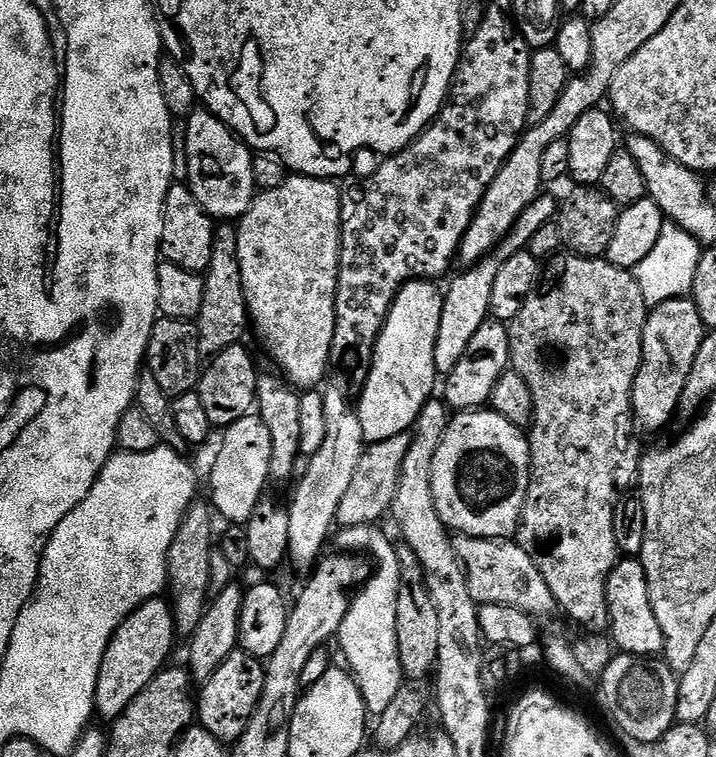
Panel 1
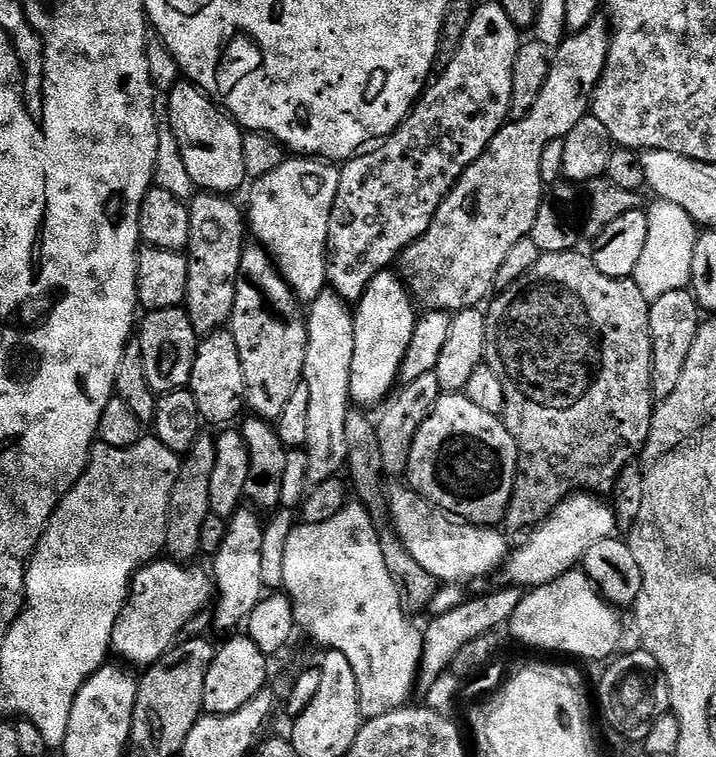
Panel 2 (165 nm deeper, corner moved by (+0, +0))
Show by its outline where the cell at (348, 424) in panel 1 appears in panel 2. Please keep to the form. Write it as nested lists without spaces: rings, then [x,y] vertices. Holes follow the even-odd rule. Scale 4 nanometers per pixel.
[[[326,290],[311,301],[306,312],[308,341],[303,384],[310,390],[308,433],[304,448],[308,452],[309,485],[333,479],[348,463],[344,417],[350,408],[350,372],[354,359],[355,322],[353,311],[337,292]]]

